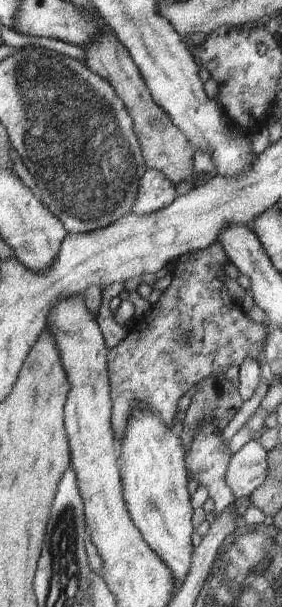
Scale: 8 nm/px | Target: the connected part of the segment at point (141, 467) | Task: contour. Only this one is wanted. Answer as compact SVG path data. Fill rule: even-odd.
M136 406L127 423L127 434L118 444L124 499L129 514L148 545L167 563L176 579L184 583L191 571L195 528L192 523L192 495L188 489L190 472L180 433L165 424L152 410Z

